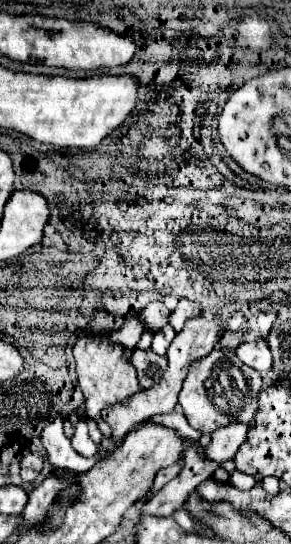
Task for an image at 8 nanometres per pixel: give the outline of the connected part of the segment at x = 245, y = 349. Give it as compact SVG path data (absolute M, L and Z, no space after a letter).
M243 342L239 348L237 348L237 358L241 362L245 362L247 366L255 368L257 372L267 372L271 370L271 364L273 364L273 354L267 346L267 342Z

